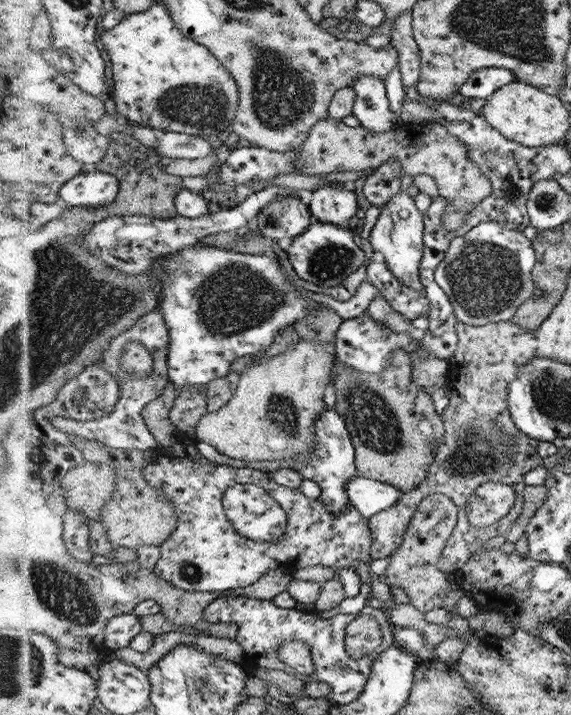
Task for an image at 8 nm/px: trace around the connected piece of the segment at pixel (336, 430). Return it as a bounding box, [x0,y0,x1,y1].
[197,405,358,513]

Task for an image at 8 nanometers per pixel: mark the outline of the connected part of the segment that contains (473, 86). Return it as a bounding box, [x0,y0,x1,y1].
[459,67,518,99]

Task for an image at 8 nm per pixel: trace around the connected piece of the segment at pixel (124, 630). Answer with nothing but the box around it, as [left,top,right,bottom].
[104,613,142,650]

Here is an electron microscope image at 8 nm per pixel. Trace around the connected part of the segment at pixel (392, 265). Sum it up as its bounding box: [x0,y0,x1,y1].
[369,189,425,291]

